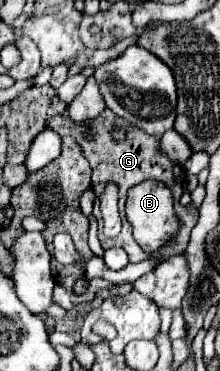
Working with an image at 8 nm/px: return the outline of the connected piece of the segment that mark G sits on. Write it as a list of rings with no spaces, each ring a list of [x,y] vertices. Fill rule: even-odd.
[[[104,109],[98,119],[94,119],[94,123],[86,123],[86,125],[78,125],[78,123],[72,123],[66,115],[60,115],[58,119],[50,119],[50,129],[54,129],[56,133],[60,133],[62,137],[64,135],[70,135],[82,149],[82,153],[86,155],[86,159],[90,161],[90,167],[92,167],[92,185],[106,185],[108,181],[116,181],[118,185],[118,197],[120,197],[120,207],[122,207],[122,213],[124,213],[124,203],[126,203],[126,193],[132,185],[140,183],[140,181],[146,181],[146,179],[158,179],[162,181],[164,185],[168,185],[174,197],[174,211],[176,211],[176,217],[179,221],[179,230],[177,232],[175,240],[169,243],[169,245],[160,247],[160,253],[158,255],[166,255],[171,257],[174,253],[184,253],[189,243],[190,234],[194,223],[196,223],[196,217],[198,217],[198,211],[188,211],[180,205],[180,195],[182,195],[182,181],[184,181],[184,171],[180,167],[176,167],[176,183],[174,183],[174,165],[172,161],[162,155],[158,151],[158,141],[160,137],[152,137],[152,135],[146,135],[144,131],[138,131],[136,127],[130,127],[126,123],[122,123],[114,113],[110,113],[108,109]],[[116,127],[124,127],[126,131],[126,137],[122,141],[114,141],[112,137],[112,131]]]

